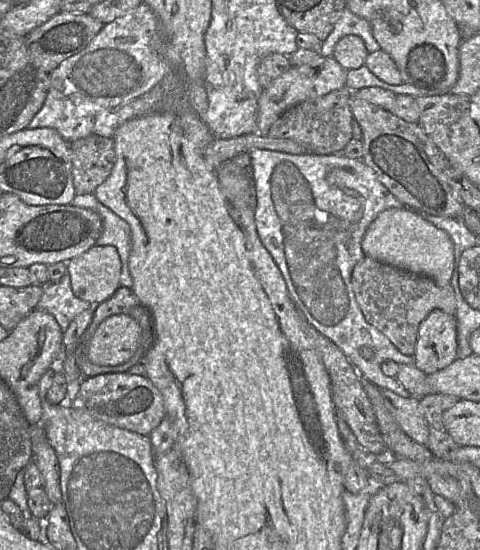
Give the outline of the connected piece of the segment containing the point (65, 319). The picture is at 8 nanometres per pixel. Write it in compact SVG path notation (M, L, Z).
M65 271L57 282L48 282L36 308L50 313L57 321L62 333L66 331L70 322L93 304L76 297L71 288L70 275Z

